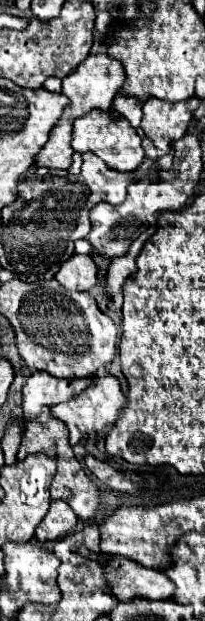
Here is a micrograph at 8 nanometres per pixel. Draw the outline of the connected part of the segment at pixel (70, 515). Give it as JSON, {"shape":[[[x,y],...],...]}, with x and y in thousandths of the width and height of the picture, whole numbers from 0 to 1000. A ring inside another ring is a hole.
{"shape":[[[254,807],[224,833],[176,849],[166,865],[185,871],[273,871],[371,849],[371,829],[312,807]]]}

